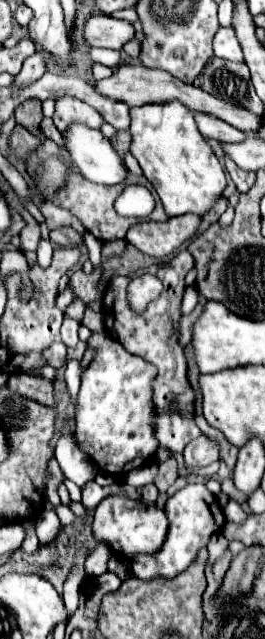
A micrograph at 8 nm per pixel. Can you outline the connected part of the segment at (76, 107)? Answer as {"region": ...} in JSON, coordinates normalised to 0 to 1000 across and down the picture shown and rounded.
{"region":[[[245,150],[245,153],[223,153],[208,163],[200,191],[230,207],[245,203],[245,197],[260,197],[260,191],[306,191],[306,194],[328,194],[336,200],[381,200],[389,185],[366,178],[358,169],[306,160],[298,153]]]}

